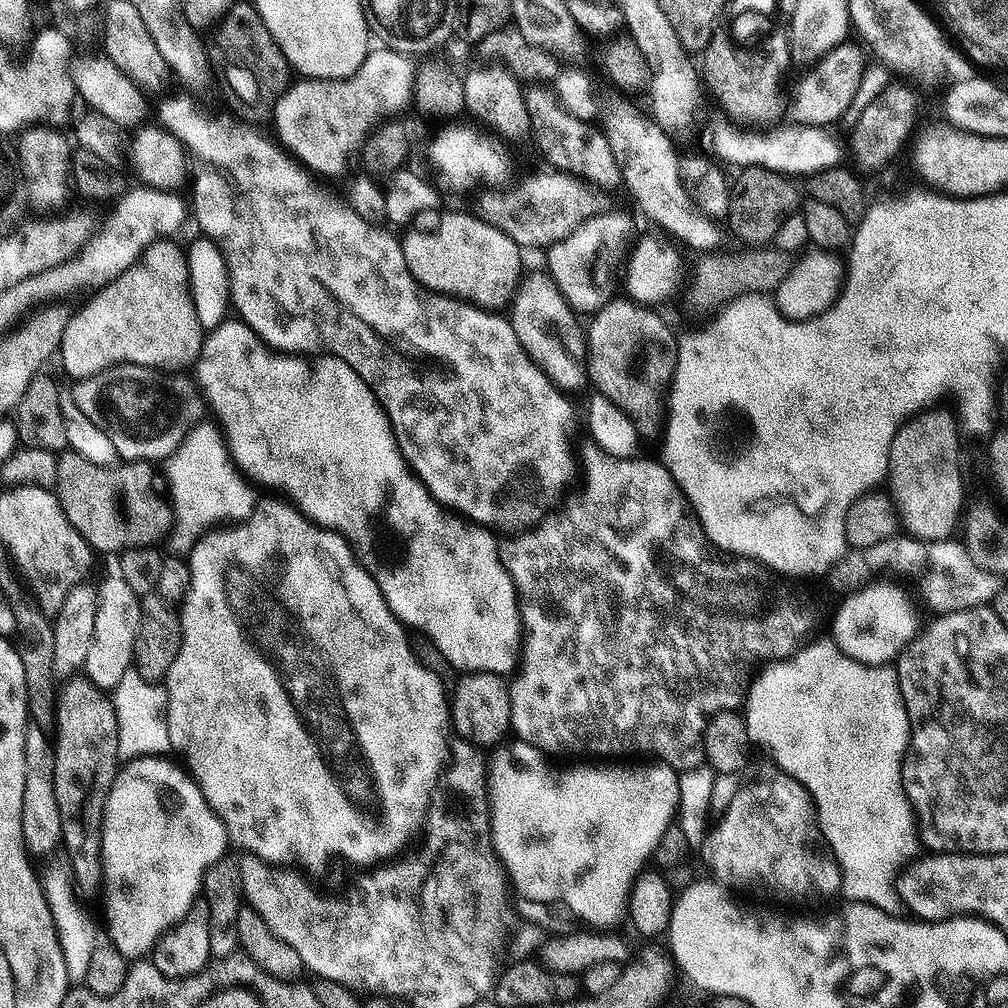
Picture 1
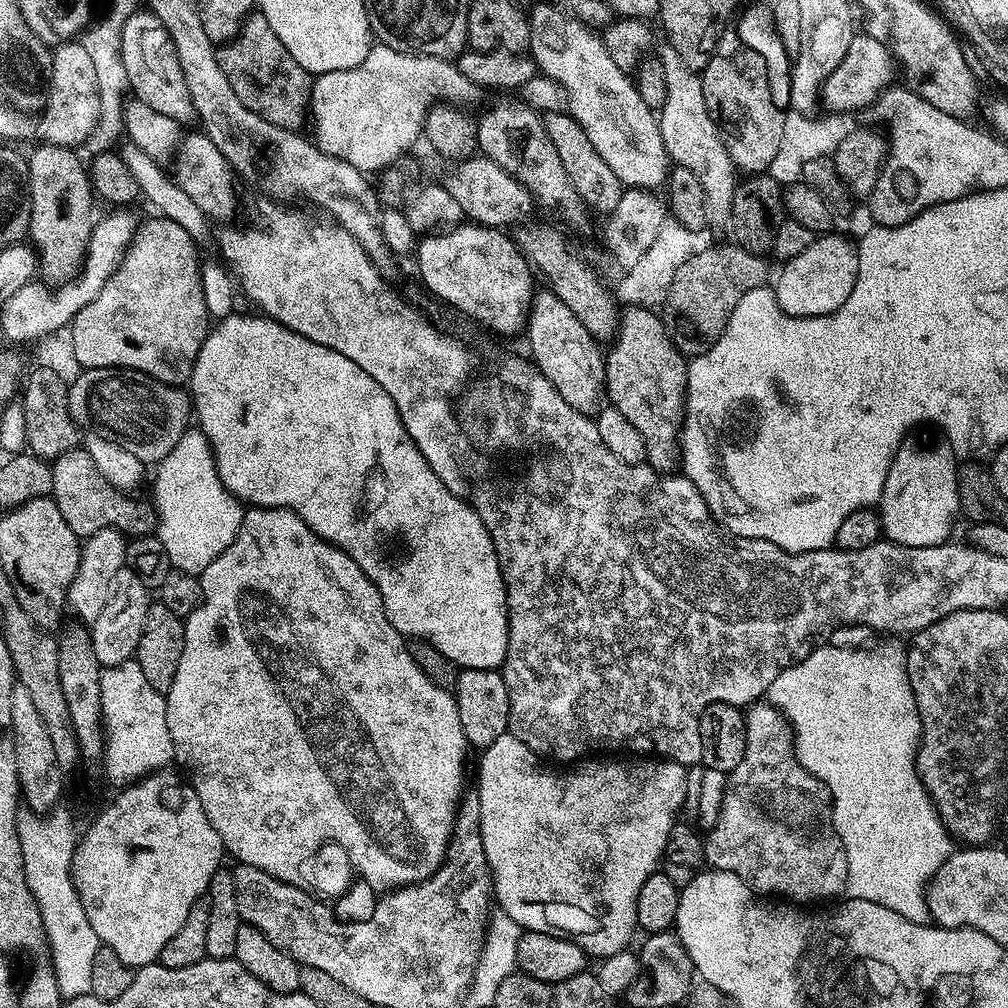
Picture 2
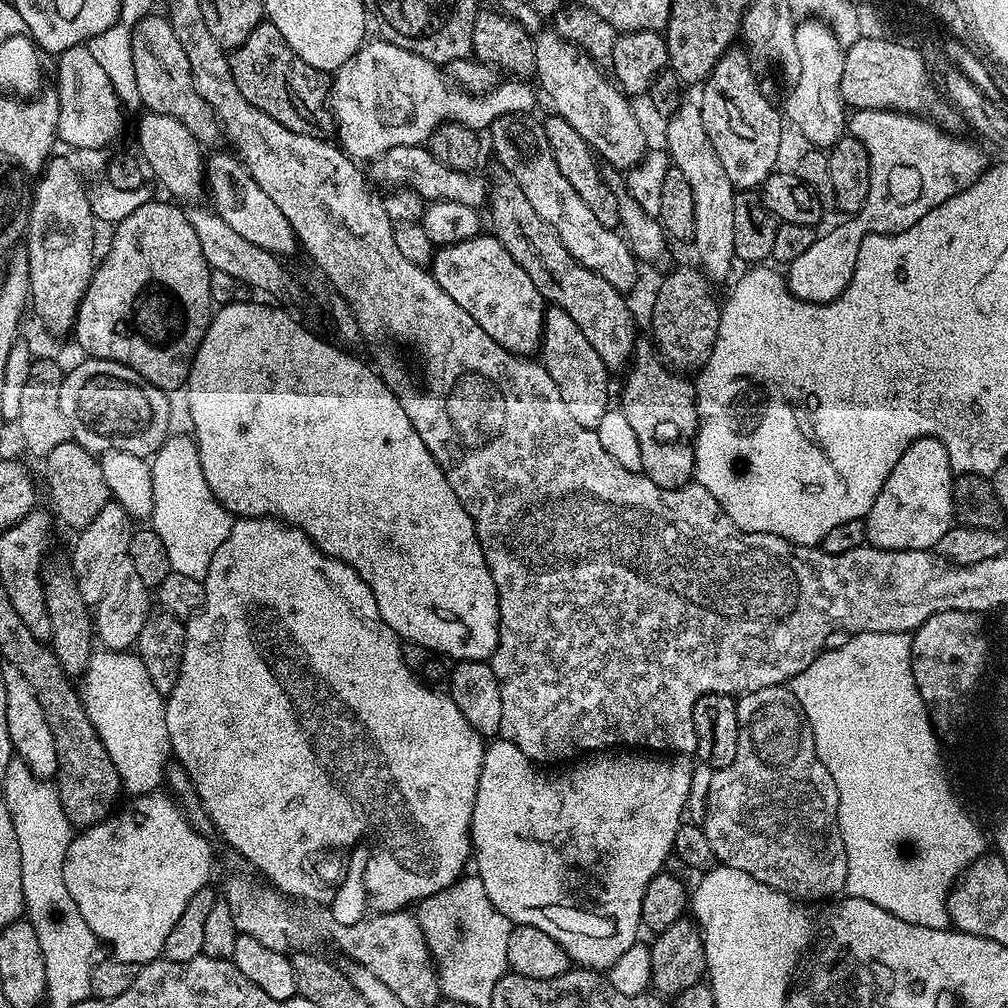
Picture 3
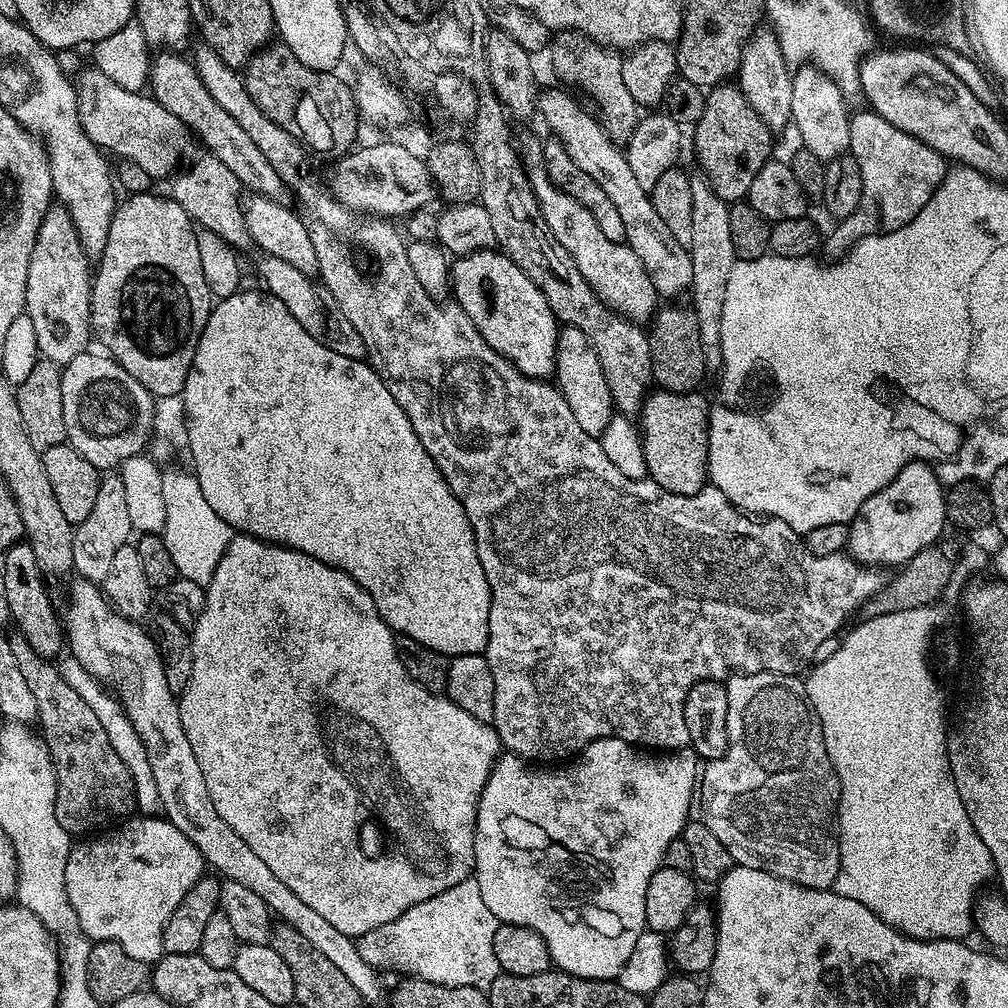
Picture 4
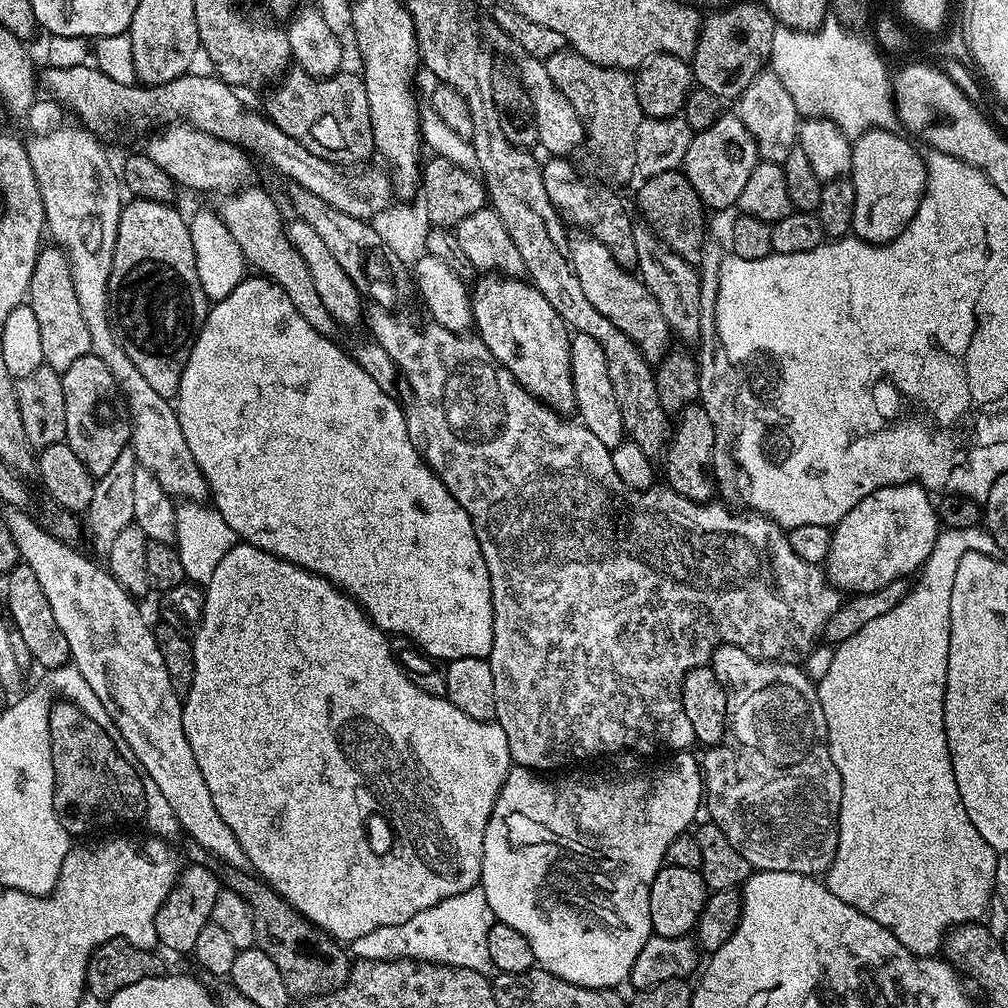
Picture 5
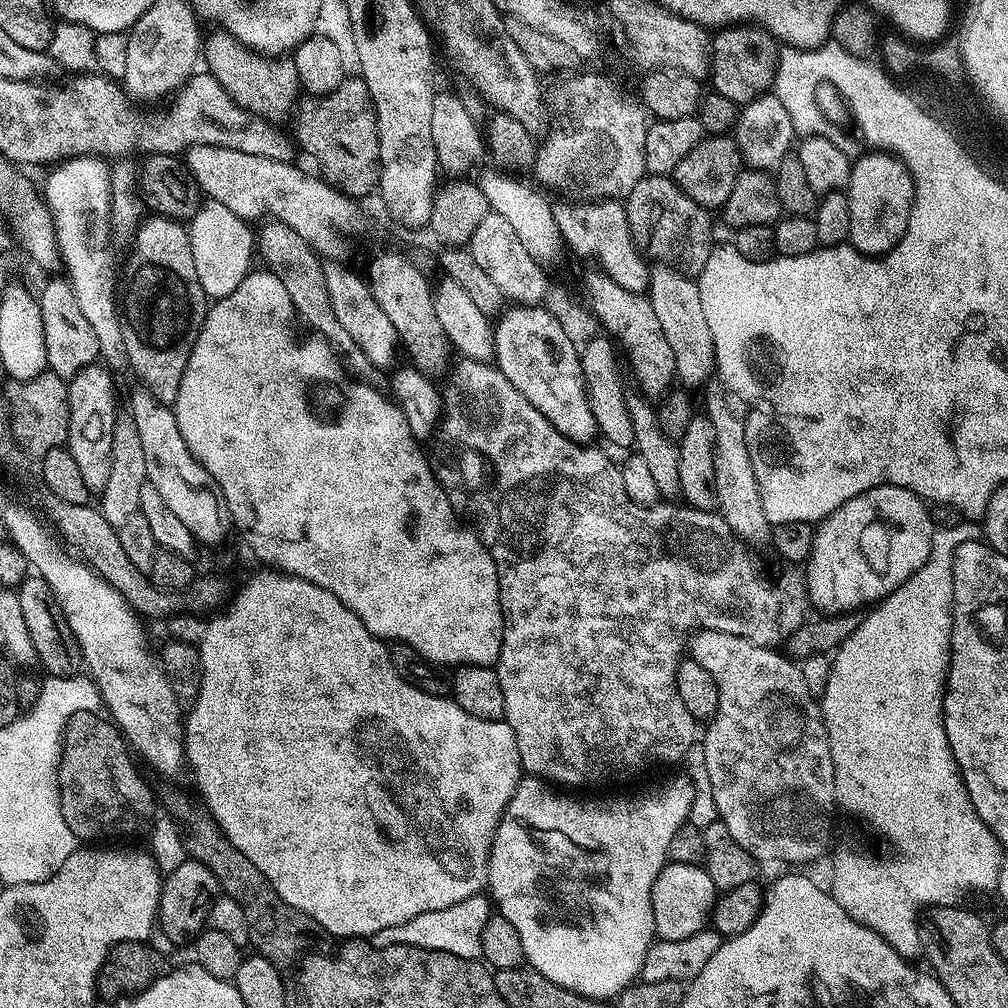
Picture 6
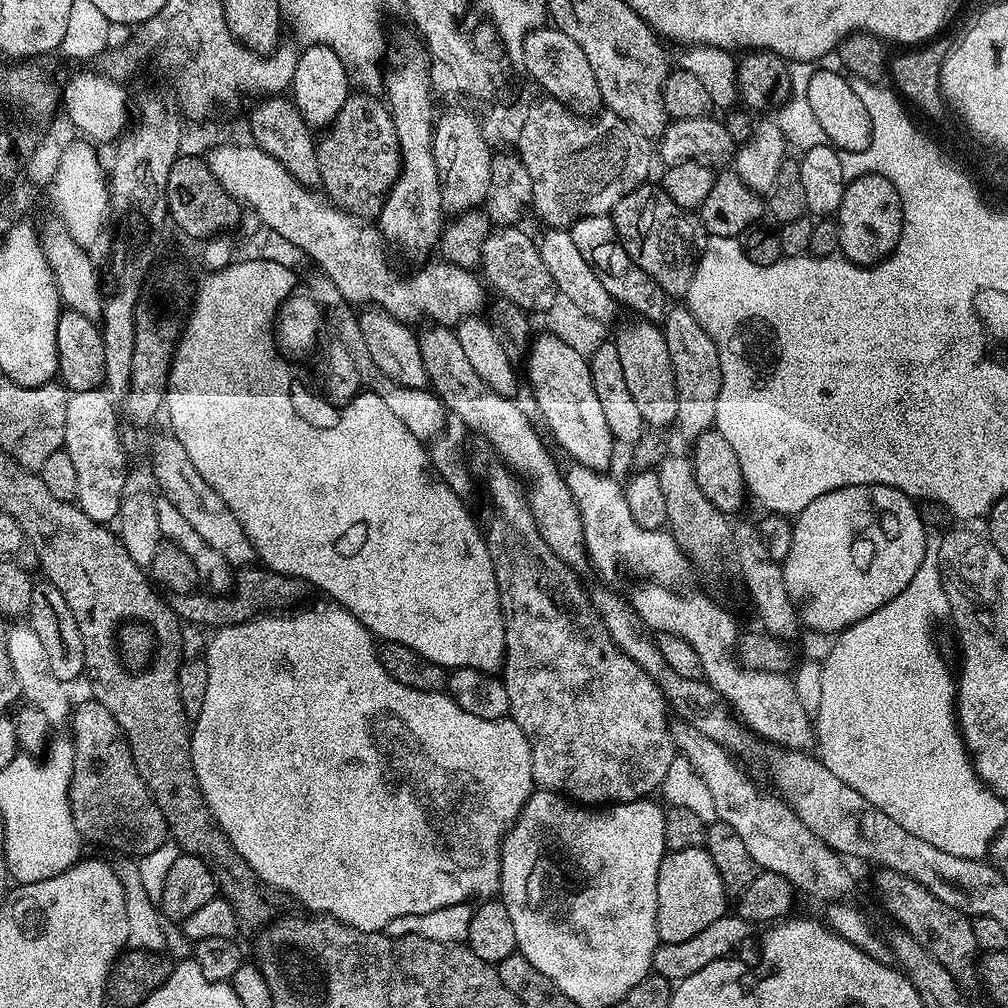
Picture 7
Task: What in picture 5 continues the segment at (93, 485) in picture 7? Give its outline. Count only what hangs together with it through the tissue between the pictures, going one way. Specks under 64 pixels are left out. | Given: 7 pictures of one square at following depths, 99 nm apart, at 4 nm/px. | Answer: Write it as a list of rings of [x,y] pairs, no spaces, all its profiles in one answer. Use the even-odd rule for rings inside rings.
[[[86,355],[78,358],[74,366],[62,373],[62,390],[66,398],[66,434],[64,440],[72,447],[74,454],[82,458],[86,470],[94,478],[106,474],[114,466],[118,454],[129,447],[132,439],[132,417],[128,414],[128,401],[120,391],[114,374],[102,362],[102,358]]]

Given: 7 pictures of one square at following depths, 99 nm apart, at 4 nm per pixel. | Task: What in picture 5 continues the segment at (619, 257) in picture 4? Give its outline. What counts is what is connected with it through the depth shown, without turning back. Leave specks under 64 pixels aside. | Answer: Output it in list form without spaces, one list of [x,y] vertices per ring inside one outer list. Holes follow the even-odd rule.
[[[572,230],[567,233],[566,239],[572,251],[574,274],[578,274],[578,282],[586,299],[598,310],[598,314],[606,314],[638,350],[642,350],[642,358],[653,366],[660,363],[660,359],[670,351],[670,329],[666,318],[662,318],[662,310],[658,302],[654,302],[654,294],[650,294],[648,287],[641,282],[639,275],[633,274],[624,268],[610,254],[610,250],[598,242],[589,232]]]

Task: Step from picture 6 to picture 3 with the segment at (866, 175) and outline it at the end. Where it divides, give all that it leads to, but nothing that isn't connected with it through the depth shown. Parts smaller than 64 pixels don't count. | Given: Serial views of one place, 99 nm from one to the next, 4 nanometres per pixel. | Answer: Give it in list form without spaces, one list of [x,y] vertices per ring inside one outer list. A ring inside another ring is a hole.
[[[861,108],[847,117],[847,131],[866,146],[866,154],[870,158],[870,194],[866,194],[866,202],[845,224],[832,228],[828,233],[817,235],[814,246],[806,250],[806,254],[794,258],[787,265],[786,279],[791,291],[797,299],[805,302],[827,302],[836,300],[852,281],[852,275],[858,262],[858,246],[862,246],[862,238],[882,234],[898,234],[910,226],[914,226],[926,213],[934,210],[942,202],[946,202],[954,194],[969,188],[980,179],[989,167],[990,161],[976,144],[968,140],[956,140],[953,133],[943,129],[931,119],[911,112],[897,112],[890,108]]]

